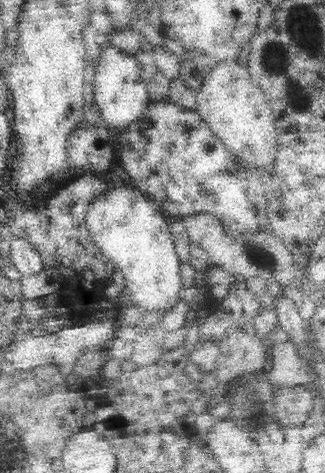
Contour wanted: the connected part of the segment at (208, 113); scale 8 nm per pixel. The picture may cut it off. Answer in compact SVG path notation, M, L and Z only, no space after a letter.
M239 59L233 61L215 62L214 65L207 64L204 72L204 79L199 89L196 89L196 112L201 115L201 119L213 131L213 134L221 141L234 158L241 160L241 166L245 168L267 168L275 160L275 120L271 108L267 105L261 89L257 83L251 79L247 70L247 65Z

